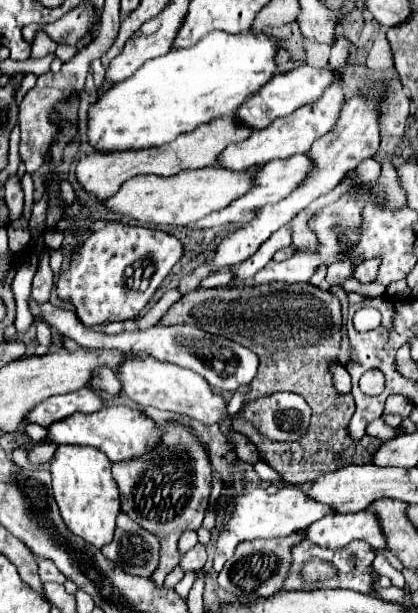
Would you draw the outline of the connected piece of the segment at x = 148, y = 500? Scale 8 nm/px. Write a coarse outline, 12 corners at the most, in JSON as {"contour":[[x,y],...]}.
{"contour":[[186,422],[112,464],[122,512],[160,538],[162,584],[180,534],[202,526],[212,466]]}

